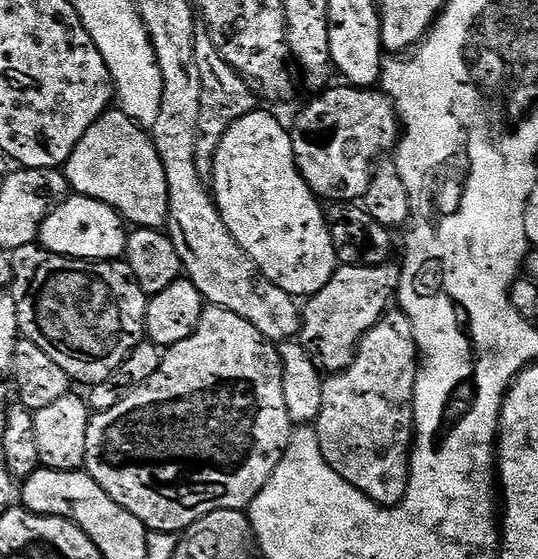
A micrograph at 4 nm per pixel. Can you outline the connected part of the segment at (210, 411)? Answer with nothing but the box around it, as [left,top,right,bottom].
[85,305,293,534]

